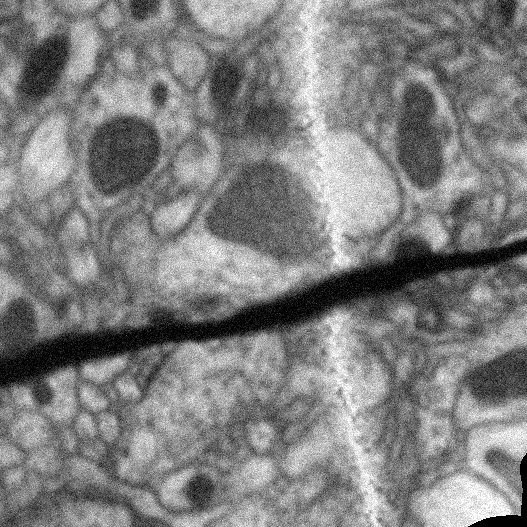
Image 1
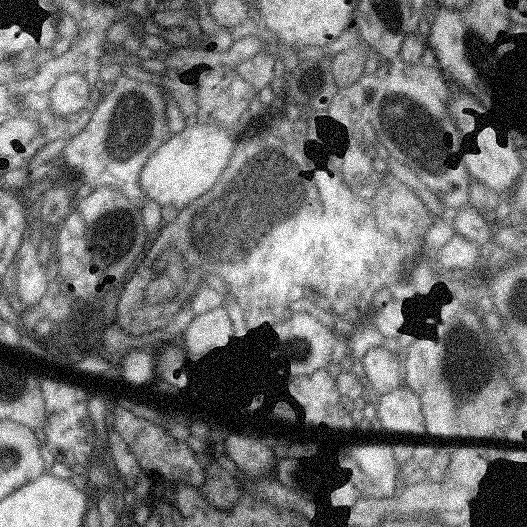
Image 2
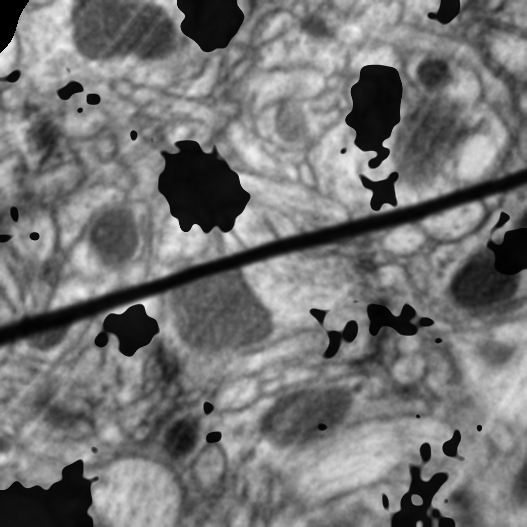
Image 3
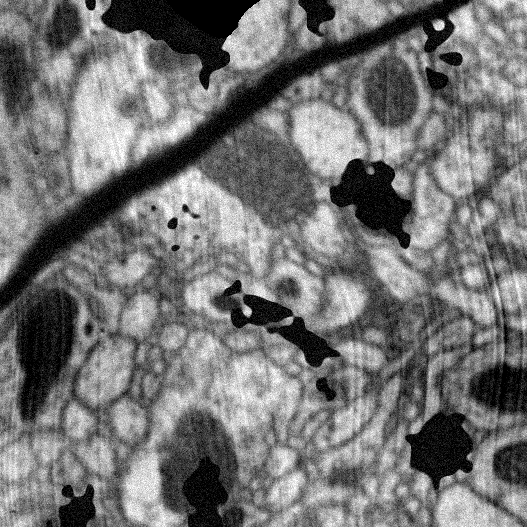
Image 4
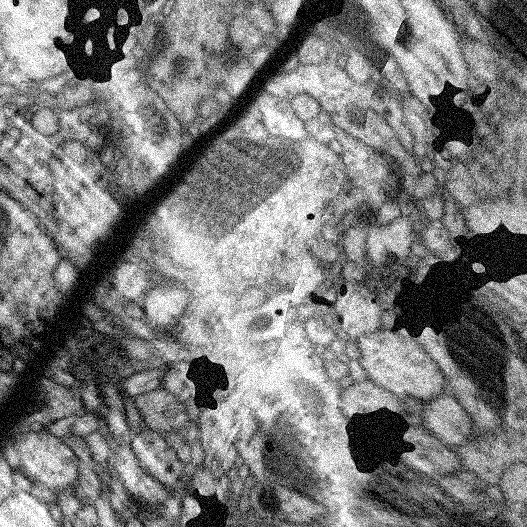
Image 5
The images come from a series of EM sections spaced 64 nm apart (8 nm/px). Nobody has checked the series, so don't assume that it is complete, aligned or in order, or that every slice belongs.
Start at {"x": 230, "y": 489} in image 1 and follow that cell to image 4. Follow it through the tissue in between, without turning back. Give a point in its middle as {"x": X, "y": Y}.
{"x": 281, "y": 494}

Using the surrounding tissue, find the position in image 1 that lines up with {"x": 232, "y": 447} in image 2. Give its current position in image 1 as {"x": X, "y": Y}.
{"x": 278, "y": 468}

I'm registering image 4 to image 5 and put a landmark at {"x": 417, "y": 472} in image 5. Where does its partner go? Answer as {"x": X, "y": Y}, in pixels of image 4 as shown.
{"x": 102, "y": 479}

